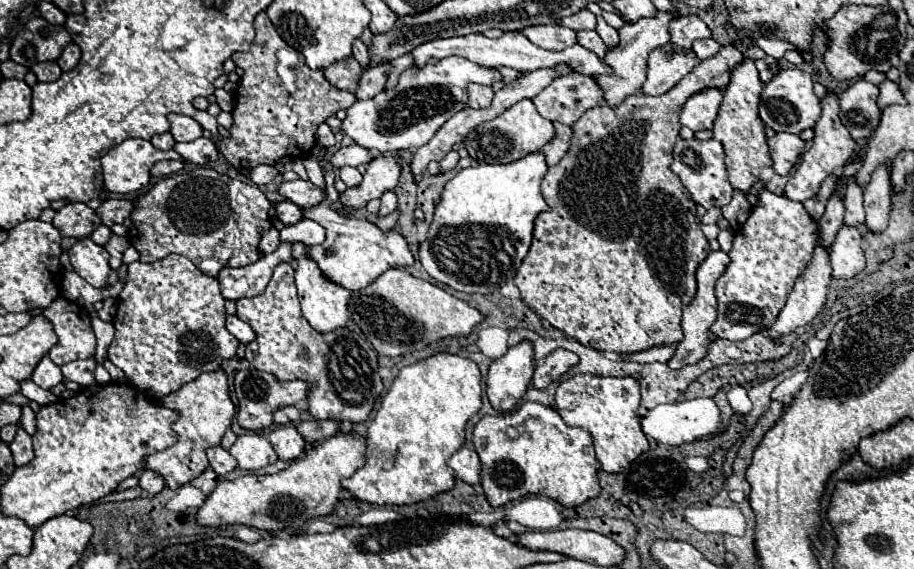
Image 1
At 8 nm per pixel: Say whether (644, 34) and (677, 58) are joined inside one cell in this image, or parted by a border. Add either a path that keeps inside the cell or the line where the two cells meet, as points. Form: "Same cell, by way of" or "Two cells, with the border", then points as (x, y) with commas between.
Two cells, with the border (642, 90), (648, 73), (650, 54), (655, 49), (670, 44)

